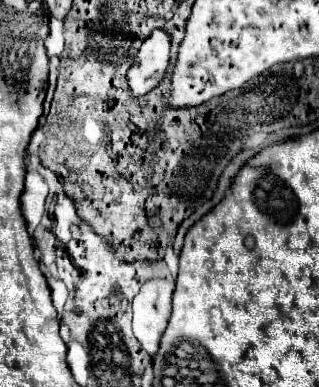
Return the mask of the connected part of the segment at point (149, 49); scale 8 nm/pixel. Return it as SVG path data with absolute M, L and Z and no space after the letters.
M157 29L153 31L141 45L135 63L131 65L127 79L133 97L141 97L155 89L169 67L171 57L171 37L167 31Z

